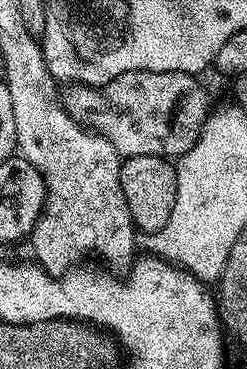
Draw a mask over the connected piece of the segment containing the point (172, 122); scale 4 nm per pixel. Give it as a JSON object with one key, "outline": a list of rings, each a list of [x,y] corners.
{"outline":[[[123,72],[108,84],[92,86],[82,82],[70,85],[67,93],[62,93],[63,109],[84,128],[103,136],[119,151],[120,157],[128,156],[183,156],[197,142],[201,130],[209,123],[207,111],[211,108],[211,96],[203,89],[199,80],[194,80],[191,72]]]}

